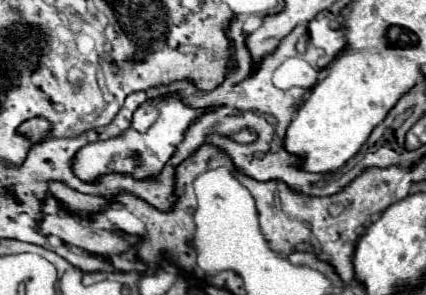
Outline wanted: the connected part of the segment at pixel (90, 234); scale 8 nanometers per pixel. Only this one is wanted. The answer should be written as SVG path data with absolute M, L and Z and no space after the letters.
M45 215L43 221L37 225L43 235L57 235L61 241L75 245L91 255L121 255L131 251L133 245L127 241L125 235L117 235L113 231L83 227L73 215L59 217L59 215Z

